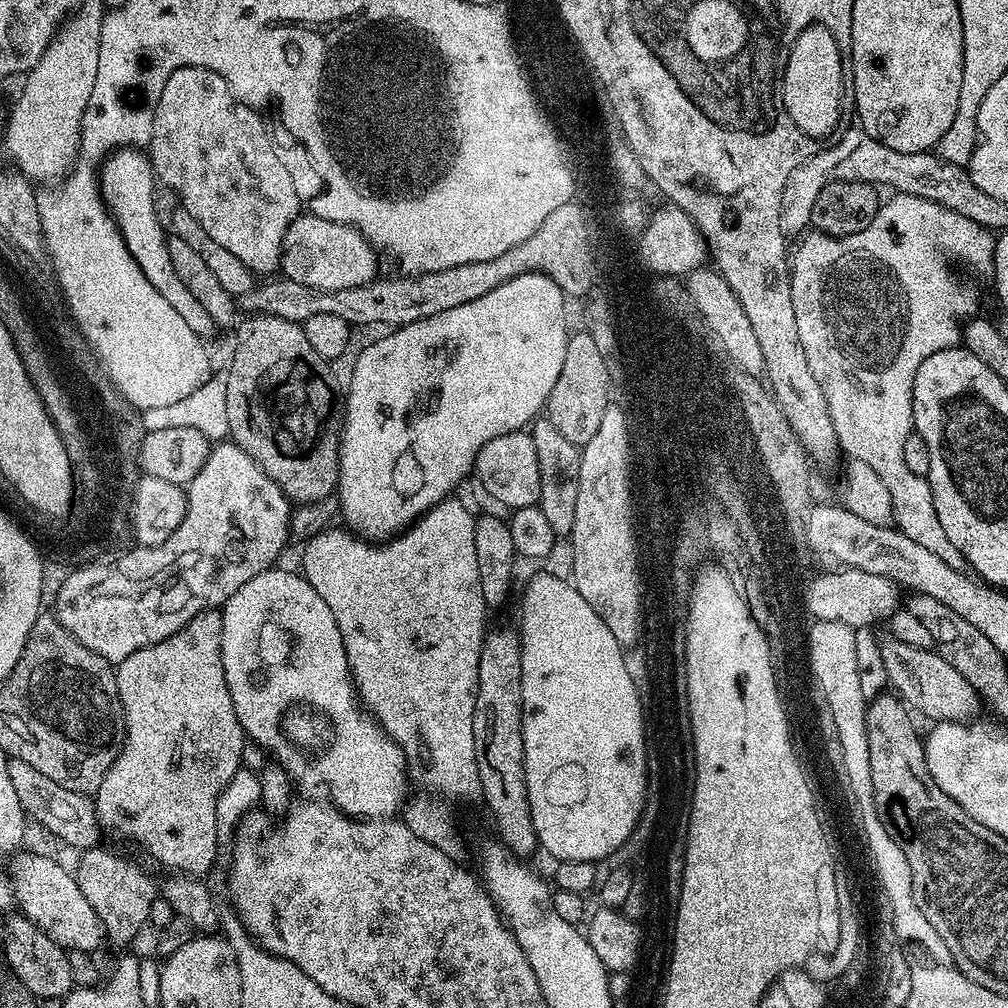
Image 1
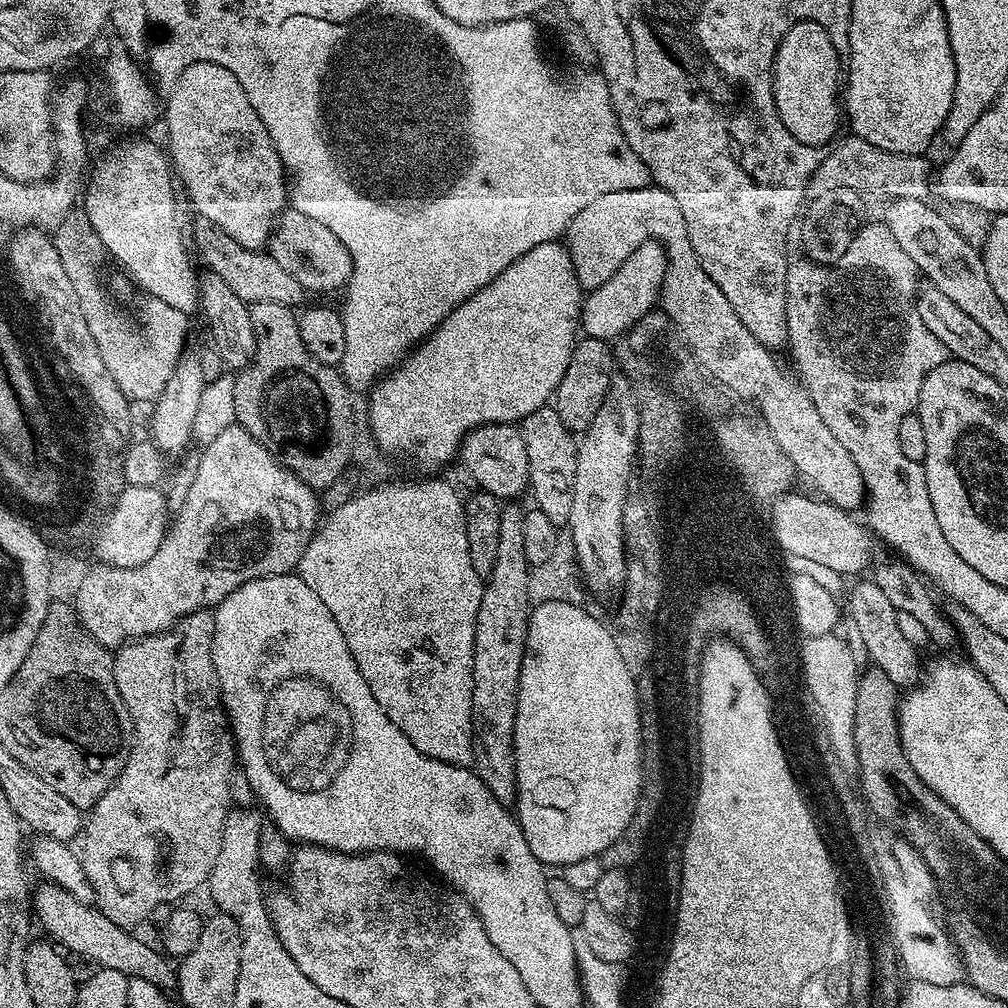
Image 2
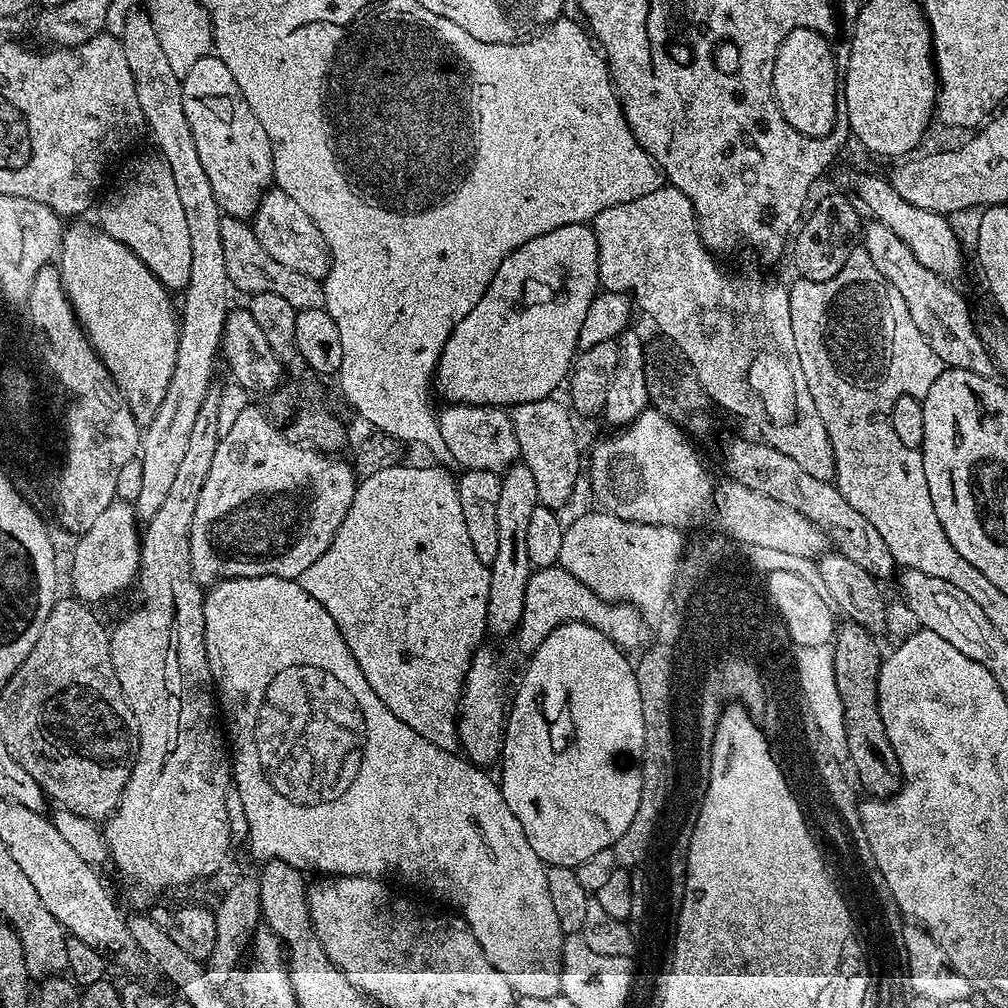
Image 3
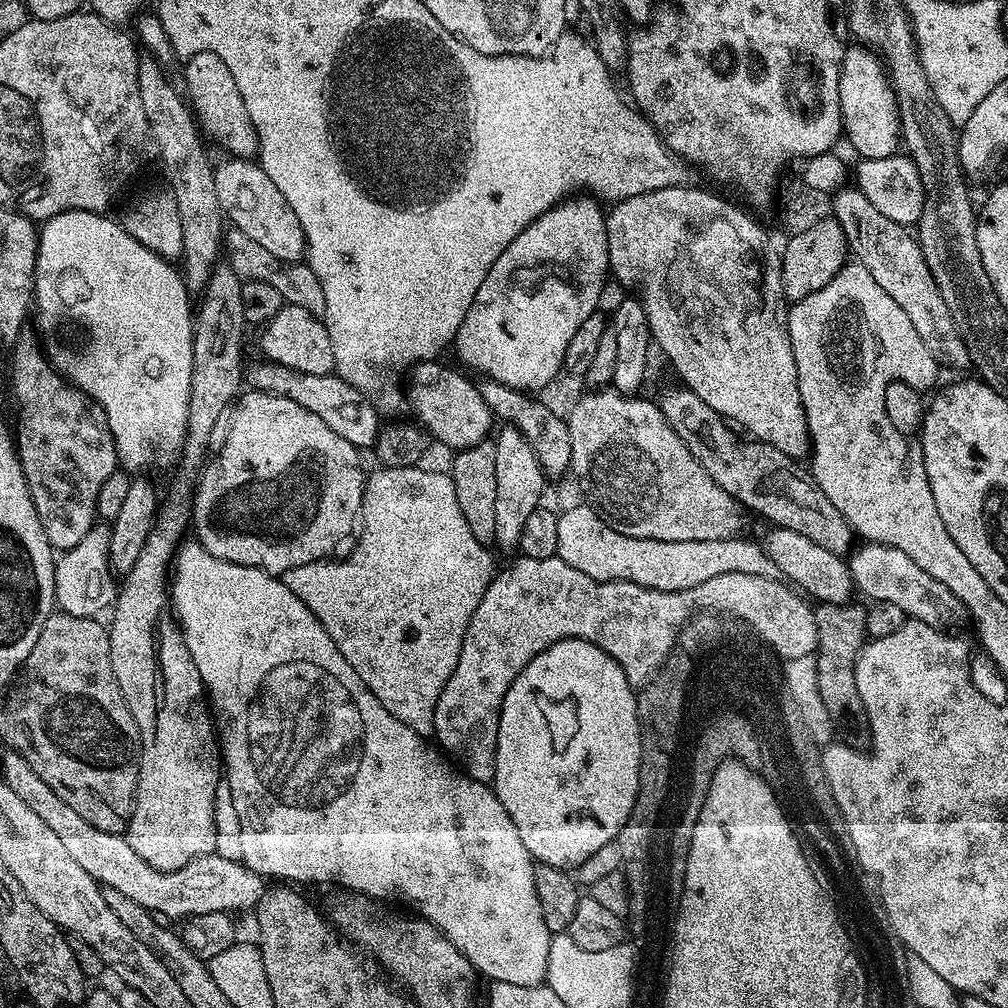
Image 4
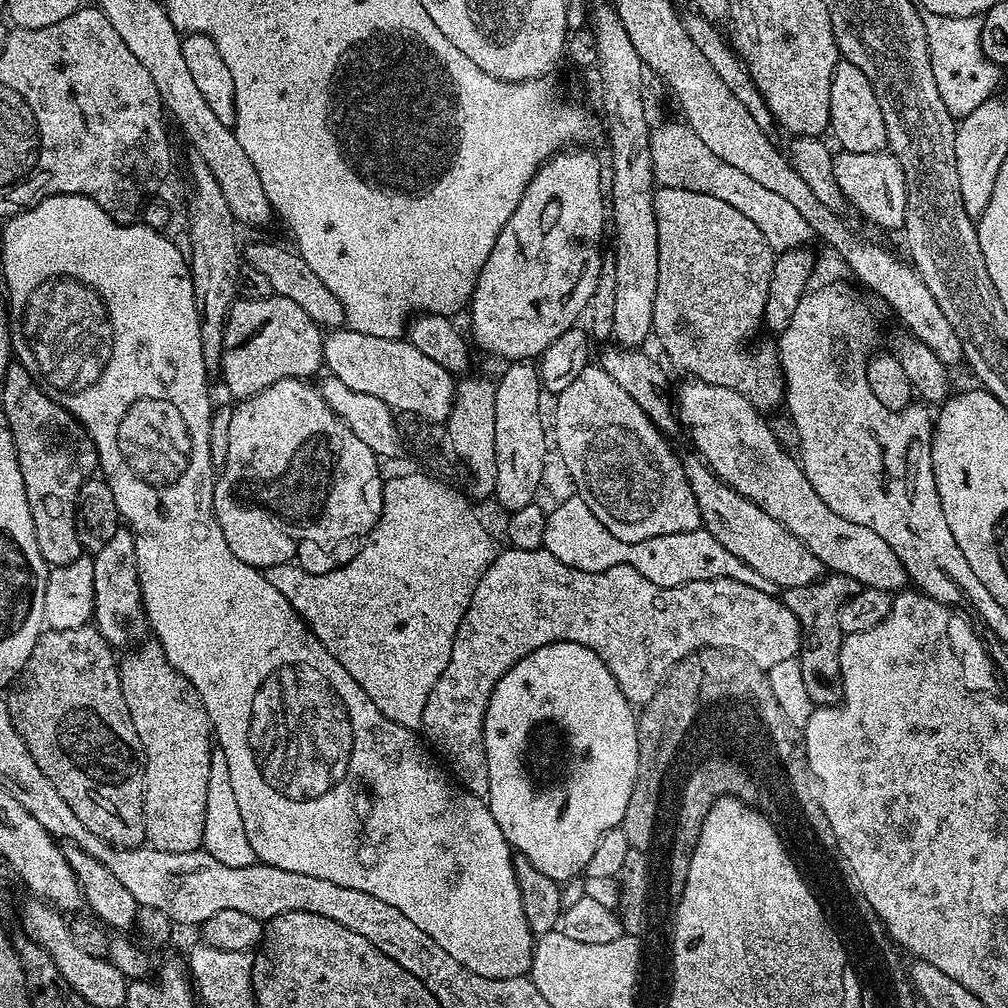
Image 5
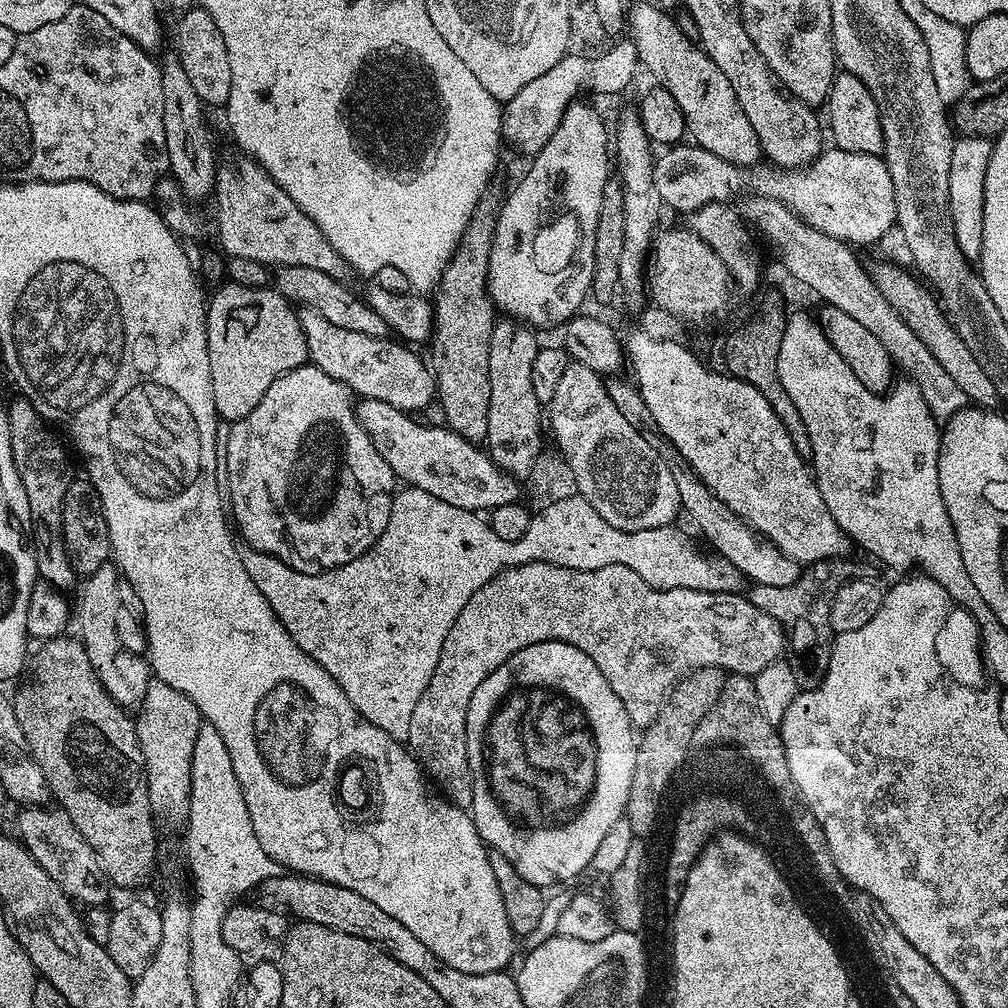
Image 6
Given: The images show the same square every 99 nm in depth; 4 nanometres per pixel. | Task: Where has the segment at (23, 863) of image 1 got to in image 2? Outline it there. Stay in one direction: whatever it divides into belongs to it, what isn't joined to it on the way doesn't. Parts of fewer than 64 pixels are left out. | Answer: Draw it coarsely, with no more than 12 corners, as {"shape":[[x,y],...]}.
{"shape":[[56,884],[31,893],[35,919],[72,956],[177,991],[159,947]]}

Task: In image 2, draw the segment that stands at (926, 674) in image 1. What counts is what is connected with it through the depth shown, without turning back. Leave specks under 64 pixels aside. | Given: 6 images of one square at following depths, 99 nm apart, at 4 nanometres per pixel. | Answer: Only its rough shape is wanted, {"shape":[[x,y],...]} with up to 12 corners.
{"shape":[[855,581],[848,616],[869,661],[902,690],[922,659],[897,610],[872,581]]}

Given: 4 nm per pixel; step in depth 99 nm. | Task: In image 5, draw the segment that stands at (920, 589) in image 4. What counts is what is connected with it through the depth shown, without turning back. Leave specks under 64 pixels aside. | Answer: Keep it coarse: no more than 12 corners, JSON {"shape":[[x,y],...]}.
{"shape":[[685,381],[679,423],[713,475],[829,573],[893,594],[903,562],[814,494],[760,409]]}

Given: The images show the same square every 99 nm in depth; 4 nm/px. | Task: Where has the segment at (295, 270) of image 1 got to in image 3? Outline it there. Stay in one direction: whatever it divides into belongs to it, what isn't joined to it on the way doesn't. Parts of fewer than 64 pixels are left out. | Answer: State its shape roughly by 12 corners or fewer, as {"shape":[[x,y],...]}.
{"shape":[[269,188],[250,223],[270,258],[323,281],[322,234],[290,198]]}

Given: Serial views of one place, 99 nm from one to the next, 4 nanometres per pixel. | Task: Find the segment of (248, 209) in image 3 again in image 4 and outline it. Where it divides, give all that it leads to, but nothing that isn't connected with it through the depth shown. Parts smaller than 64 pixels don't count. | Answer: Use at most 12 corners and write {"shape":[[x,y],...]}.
{"shape":[[187,57],[186,100],[227,155],[255,157],[256,131],[226,62]]}

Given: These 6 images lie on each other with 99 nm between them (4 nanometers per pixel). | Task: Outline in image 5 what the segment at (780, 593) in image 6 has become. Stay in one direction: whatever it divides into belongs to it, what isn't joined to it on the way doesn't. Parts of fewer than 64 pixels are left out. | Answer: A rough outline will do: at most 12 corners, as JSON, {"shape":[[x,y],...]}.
{"shape":[[825,575],[783,589],[813,705],[844,699],[840,608],[860,590]]}

